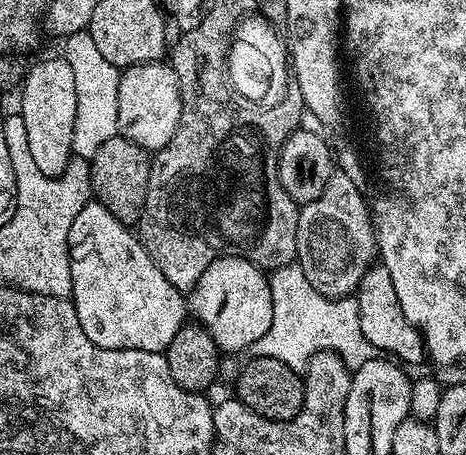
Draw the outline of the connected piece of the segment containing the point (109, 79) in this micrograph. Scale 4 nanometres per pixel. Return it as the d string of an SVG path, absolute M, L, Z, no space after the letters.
M87 30L66 35L65 57L77 84L77 120L73 123L72 155L90 159L97 156L97 148L105 140L113 140L119 134L117 120L117 92L119 91L120 67L109 64L97 48L93 36Z

